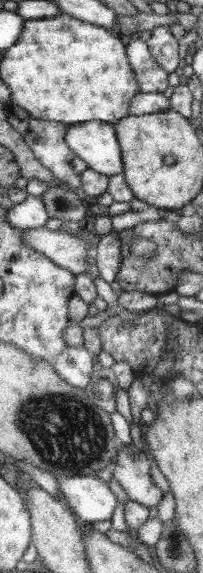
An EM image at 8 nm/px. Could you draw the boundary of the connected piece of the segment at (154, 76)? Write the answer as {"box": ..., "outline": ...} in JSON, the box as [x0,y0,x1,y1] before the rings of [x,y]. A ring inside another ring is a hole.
{"box":[125,37,168,93],"outline":[[[133,37],[125,46],[125,53],[135,74],[138,91],[162,93],[168,87],[166,71],[154,61],[144,41]]]}

